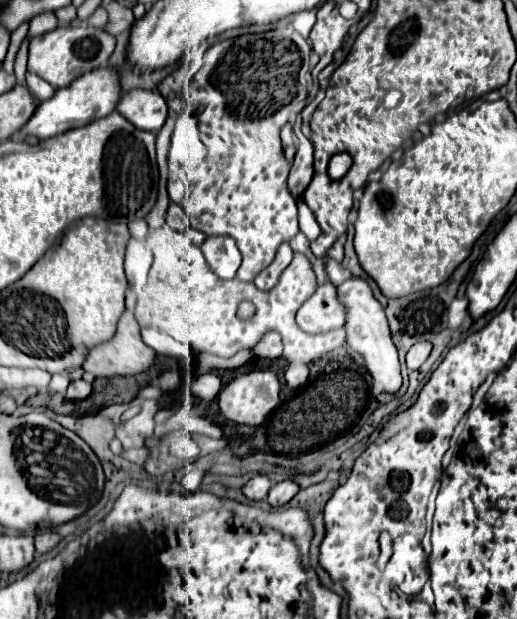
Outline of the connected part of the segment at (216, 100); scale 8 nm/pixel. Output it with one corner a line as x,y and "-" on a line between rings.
292,24
264,34
228,38
206,50
204,66
196,72
186,88
192,102
190,108
198,118
200,140
206,148
206,156
200,166
200,180
182,204
192,228
208,236
234,238
242,254
238,278
244,282
252,282
274,260
278,246
290,242
300,232
298,206
286,188
290,162
284,158
280,128
288,122
288,114
284,114
288,110
282,108
298,96
298,72
302,68
304,54
310,54
310,44
294,30

